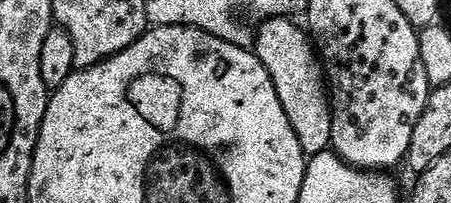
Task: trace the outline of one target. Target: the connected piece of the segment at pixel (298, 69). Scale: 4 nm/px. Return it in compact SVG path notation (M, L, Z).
M291 17L264 19L258 24L253 50L261 65L265 65L269 77L273 77L285 117L289 117L289 125L293 125L293 133L297 133L297 141L301 141L301 149L310 157L330 148L333 133L331 101L315 44L310 34L295 23L298 22Z

